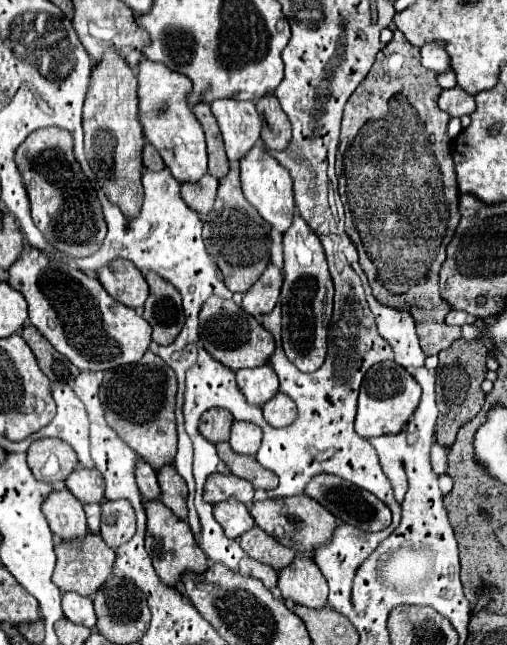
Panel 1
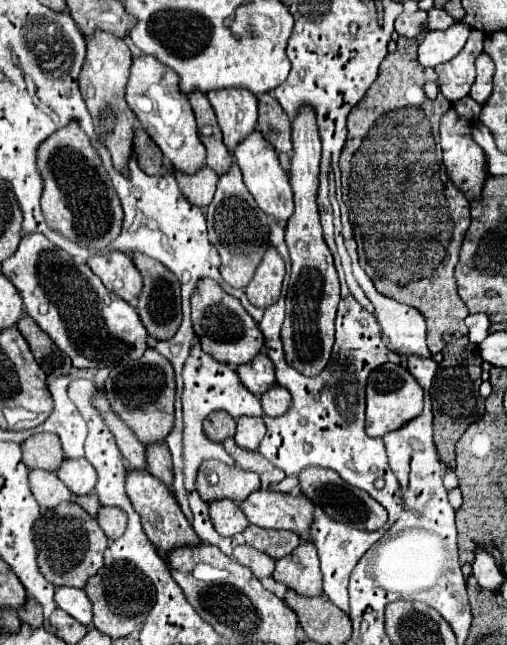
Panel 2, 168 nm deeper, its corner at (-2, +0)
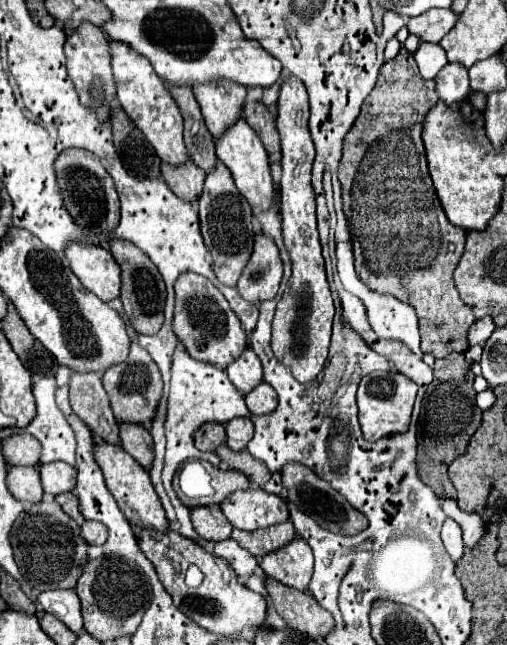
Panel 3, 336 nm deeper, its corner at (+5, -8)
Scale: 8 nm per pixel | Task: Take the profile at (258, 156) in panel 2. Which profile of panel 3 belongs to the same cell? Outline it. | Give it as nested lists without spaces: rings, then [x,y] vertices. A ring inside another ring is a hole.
[[[239,119],[233,127],[229,127],[219,139],[215,139],[215,151],[217,157],[227,165],[227,169],[233,175],[233,181],[237,189],[245,195],[245,199],[259,207],[259,209],[269,209],[269,205],[275,201],[275,187],[271,179],[271,169],[269,169],[269,159],[267,151],[261,145],[257,133],[247,125],[245,119]]]

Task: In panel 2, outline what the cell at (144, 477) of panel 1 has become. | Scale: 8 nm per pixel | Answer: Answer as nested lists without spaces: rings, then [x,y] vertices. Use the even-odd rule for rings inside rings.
[[[104,395],[98,397],[94,403],[96,403],[96,407],[104,413],[104,419],[106,419],[110,431],[114,433],[116,443],[120,445],[120,451],[122,451],[126,463],[128,463],[130,467],[134,467],[134,469],[146,469],[146,461],[144,461],[144,449],[146,449],[146,447],[144,447],[144,445],[136,439],[136,435],[116,417],[116,413],[110,409],[110,403],[106,401]]]

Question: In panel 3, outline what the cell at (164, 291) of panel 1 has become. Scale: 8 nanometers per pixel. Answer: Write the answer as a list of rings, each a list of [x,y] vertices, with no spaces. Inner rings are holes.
[[[109,239],[109,251],[121,267],[121,303],[129,317],[131,327],[137,333],[153,335],[161,329],[163,323],[163,305],[165,305],[165,283],[157,271],[157,267],[149,261],[145,253],[141,253],[133,243],[121,239]]]

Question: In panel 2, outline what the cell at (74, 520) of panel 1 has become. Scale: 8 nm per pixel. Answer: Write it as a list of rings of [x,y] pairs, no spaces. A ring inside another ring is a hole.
[[[30,469],[28,479],[38,505],[44,509],[56,509],[56,505],[76,499],[76,495],[56,477],[56,473],[44,469]]]

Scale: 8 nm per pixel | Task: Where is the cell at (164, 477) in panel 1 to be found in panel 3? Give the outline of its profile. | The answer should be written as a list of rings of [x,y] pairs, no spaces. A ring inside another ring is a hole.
[[[119,423],[121,447],[129,451],[145,469],[153,461],[153,439],[149,431],[137,423]]]

